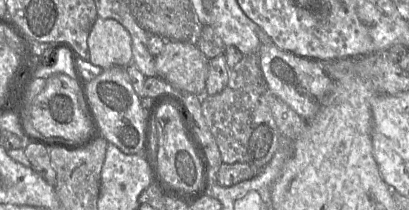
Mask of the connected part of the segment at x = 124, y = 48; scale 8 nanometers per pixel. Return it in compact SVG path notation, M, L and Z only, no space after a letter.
M97 17L88 36L89 62L100 68L127 67L133 62L129 32L114 19Z

